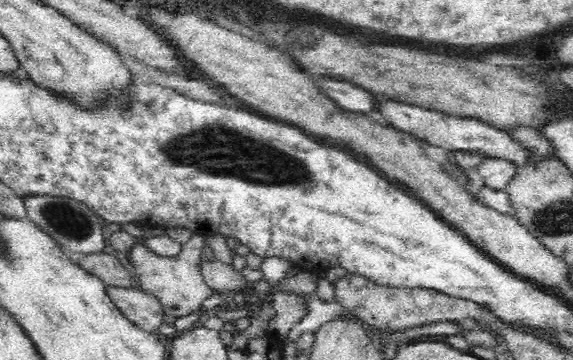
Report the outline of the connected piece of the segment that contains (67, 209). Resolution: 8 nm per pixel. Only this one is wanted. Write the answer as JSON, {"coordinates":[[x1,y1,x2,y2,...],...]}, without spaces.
{"coordinates":[[49,195,25,196,25,207,29,219,49,234,61,248,72,256,104,252,106,239,99,217,90,207,72,198]]}

